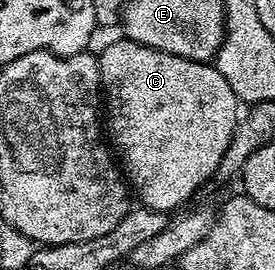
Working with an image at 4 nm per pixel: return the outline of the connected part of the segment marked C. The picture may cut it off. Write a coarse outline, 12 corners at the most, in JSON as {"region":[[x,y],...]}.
{"region":[[99,51],[107,139],[140,206],[216,176],[239,100],[212,62]]}

